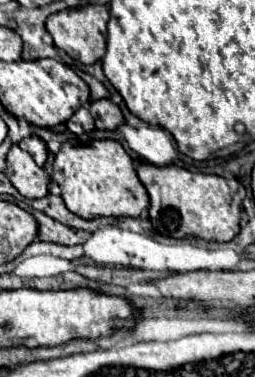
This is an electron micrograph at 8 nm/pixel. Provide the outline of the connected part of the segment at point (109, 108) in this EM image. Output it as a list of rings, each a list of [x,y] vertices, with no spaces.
[[[109,99],[91,101],[87,107],[89,107],[89,111],[91,111],[93,119],[95,119],[97,129],[115,129],[117,125],[123,123],[121,109],[115,103],[111,103]]]

